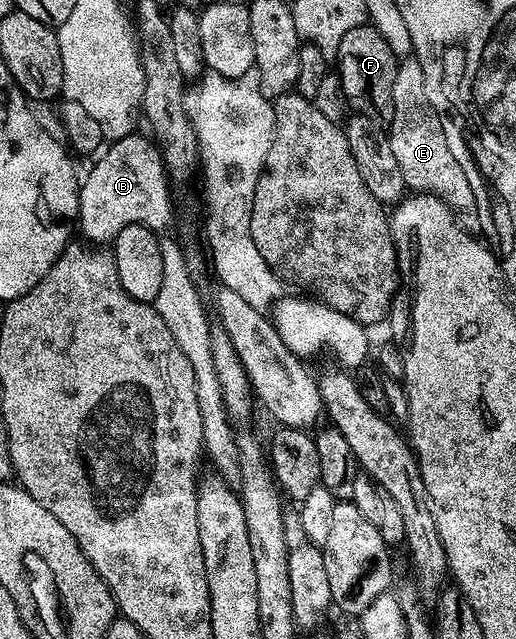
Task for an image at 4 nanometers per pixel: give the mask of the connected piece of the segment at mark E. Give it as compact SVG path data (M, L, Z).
M416 56L402 57L397 63L389 120L387 133L391 152L395 152L395 161L399 163L399 172L403 172L406 187L413 192L434 194L436 198L442 198L470 234L480 235L481 221L475 192L471 192L467 172L459 168L459 160L455 160L455 156L451 156L451 148L447 148L443 124L431 108L431 100L427 96L427 80L423 80L423 64L419 64Z

